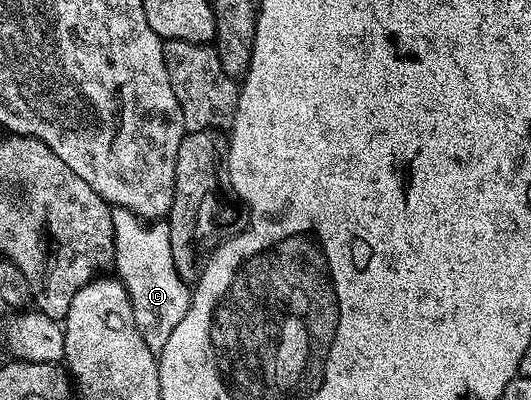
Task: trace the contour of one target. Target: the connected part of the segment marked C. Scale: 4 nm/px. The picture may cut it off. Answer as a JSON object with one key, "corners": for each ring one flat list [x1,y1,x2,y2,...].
{"corners":[[117,207,113,209,113,242,115,273,129,292,135,327,139,327,143,343,147,343,154,355,159,355,163,347,167,347,171,331,179,327,179,319,187,315,191,296,190,288,175,271,168,224,161,219,150,223,144,217,136,217,131,211]]}

